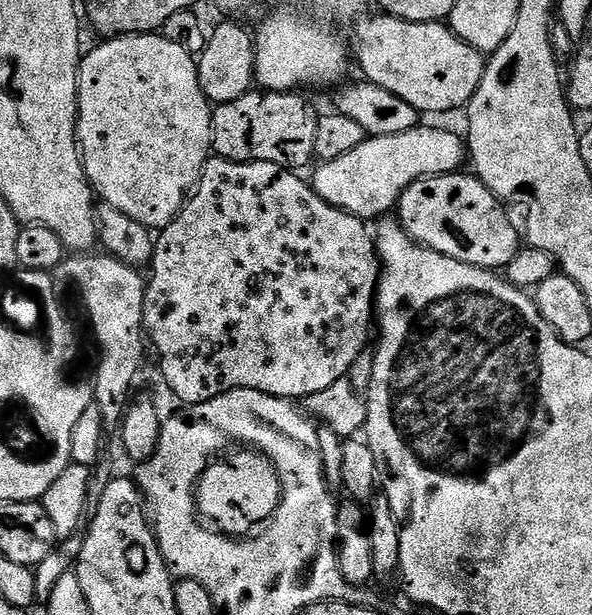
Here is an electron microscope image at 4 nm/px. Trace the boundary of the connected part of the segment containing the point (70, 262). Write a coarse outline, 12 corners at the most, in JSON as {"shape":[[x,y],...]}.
{"shape":[[106,252],[64,257],[95,338],[93,405],[118,431],[143,366],[145,278]]}

